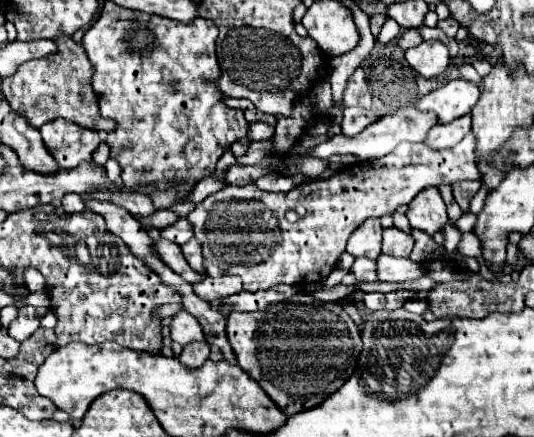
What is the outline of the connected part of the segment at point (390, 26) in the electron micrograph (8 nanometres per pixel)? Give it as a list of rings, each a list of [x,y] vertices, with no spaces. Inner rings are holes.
[[[388,17],[384,26],[382,27],[382,32],[379,34],[379,42],[387,42],[387,40],[383,40],[383,36],[399,36],[400,26],[395,22],[392,18]]]

